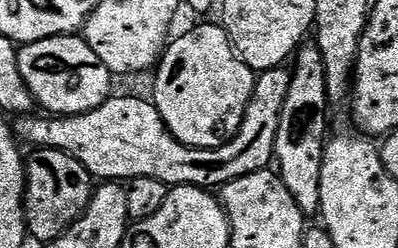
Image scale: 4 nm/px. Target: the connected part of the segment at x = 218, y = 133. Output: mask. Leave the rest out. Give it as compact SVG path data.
M222 25L195 26L185 31L163 51L154 74L155 107L161 112L169 132L173 132L181 144L217 148L239 133L257 74L235 53Z

